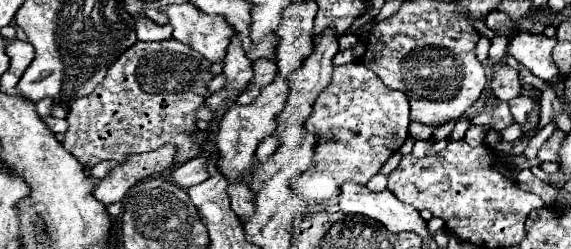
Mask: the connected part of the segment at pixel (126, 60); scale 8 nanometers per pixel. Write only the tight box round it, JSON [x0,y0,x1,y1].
[64,40,212,170]

